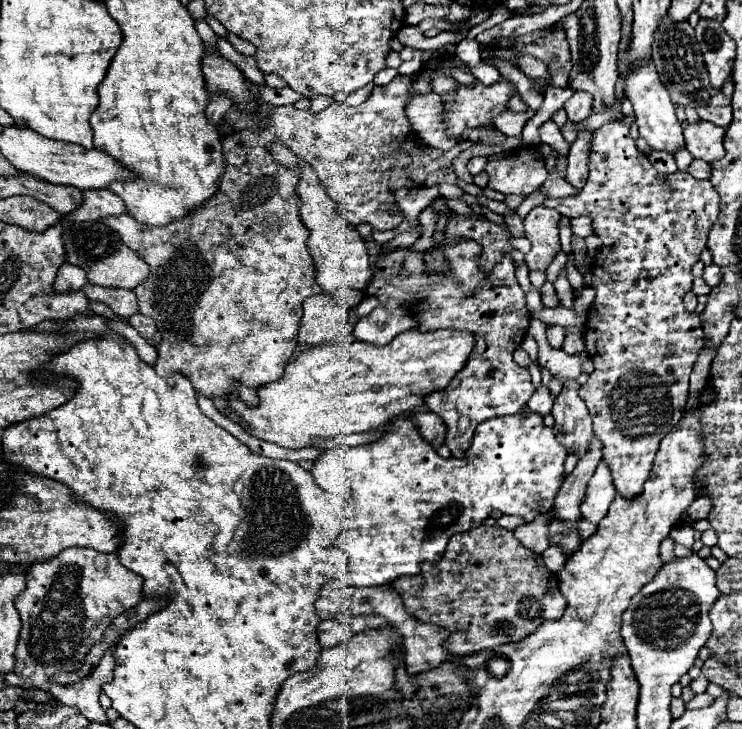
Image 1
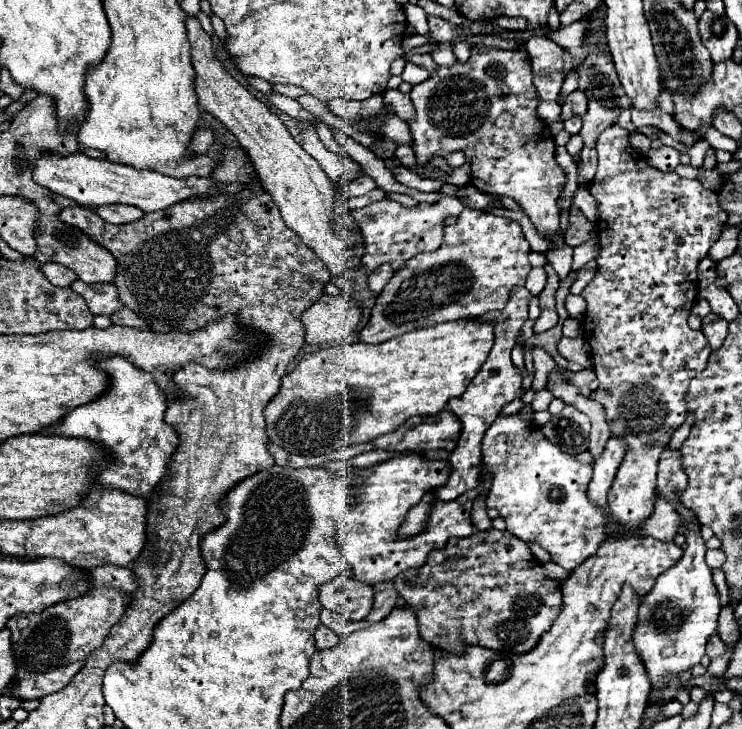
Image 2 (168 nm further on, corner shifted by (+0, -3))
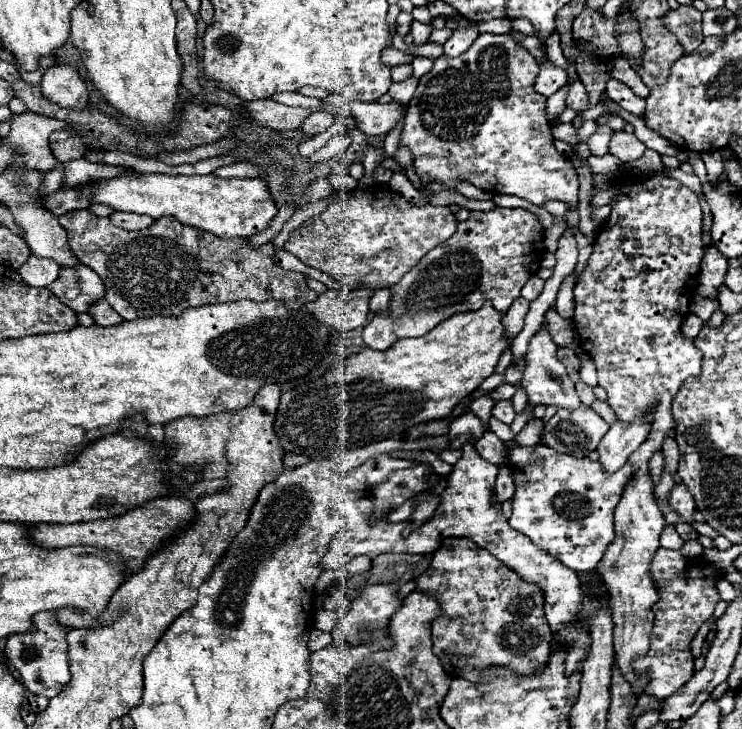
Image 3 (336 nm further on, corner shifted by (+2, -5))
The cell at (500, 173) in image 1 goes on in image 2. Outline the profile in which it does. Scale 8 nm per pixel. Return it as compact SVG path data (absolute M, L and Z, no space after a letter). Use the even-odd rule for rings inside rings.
M478 43L474 45L472 55L466 63L438 67L426 81L418 83L412 89L410 99L416 115L408 121L408 127L412 133L412 149L420 167L424 167L432 157L446 157L452 151L464 151L466 161L472 169L472 185L476 189L488 195L516 199L528 213L540 235L558 229L560 211L556 199L566 185L566 173L554 161L556 145L548 123L544 123L536 115L540 97L536 95L536 87L532 85L530 59L524 49L500 49Z

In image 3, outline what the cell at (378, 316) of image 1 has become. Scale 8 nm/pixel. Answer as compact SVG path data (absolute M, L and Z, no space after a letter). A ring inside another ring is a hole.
M496 207L488 213L472 211L472 215L466 221L458 223L456 233L448 241L440 243L428 255L424 255L418 261L418 265L414 265L396 285L386 287L392 293L390 305L386 311L378 311L372 317L372 321L364 327L364 331L362 331L364 343L370 349L384 351L402 337L422 337L422 335L426 335L426 331L434 329L440 321L444 321L456 313L480 309L486 303L486 295L496 311L506 313L510 309L512 301L520 295L520 289L524 287L524 283L540 269L540 261L546 251L542 239L544 239L542 225L538 223L536 215L532 215L526 209Z

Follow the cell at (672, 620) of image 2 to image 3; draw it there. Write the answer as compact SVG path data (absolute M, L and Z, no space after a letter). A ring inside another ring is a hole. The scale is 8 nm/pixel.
M674 485L668 503L678 513L680 521L692 525L692 521L694 521L694 499L690 497L686 485Z

